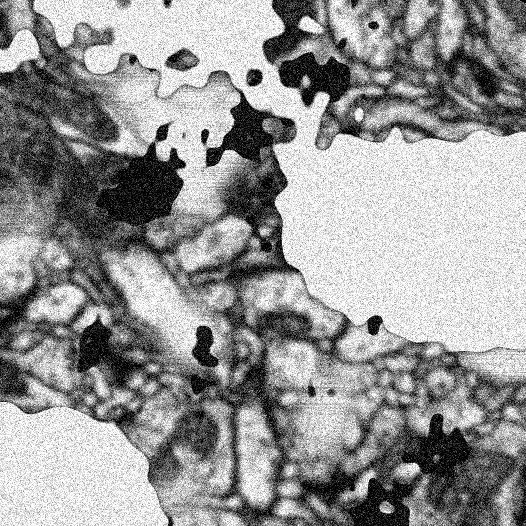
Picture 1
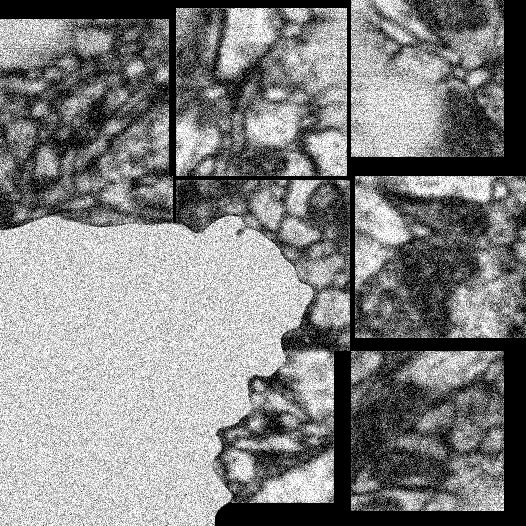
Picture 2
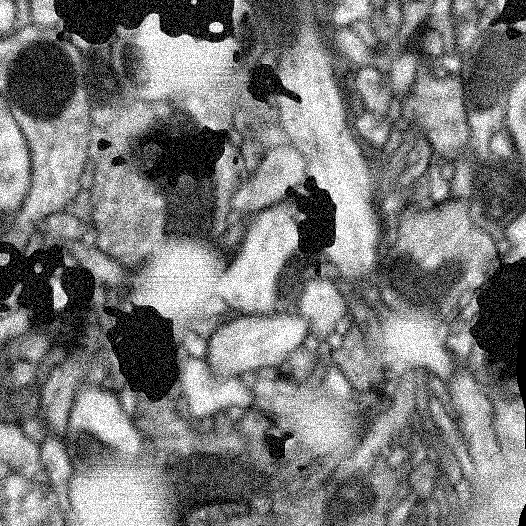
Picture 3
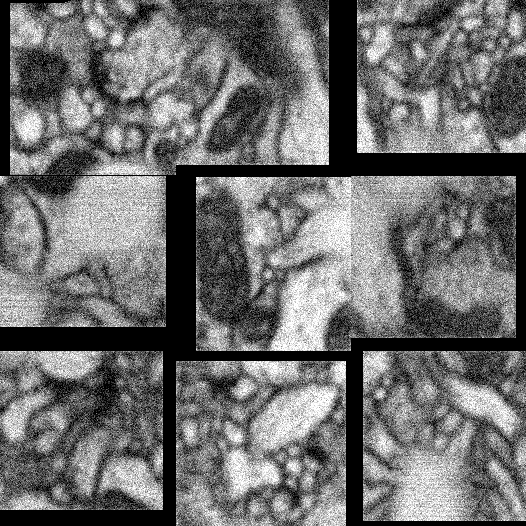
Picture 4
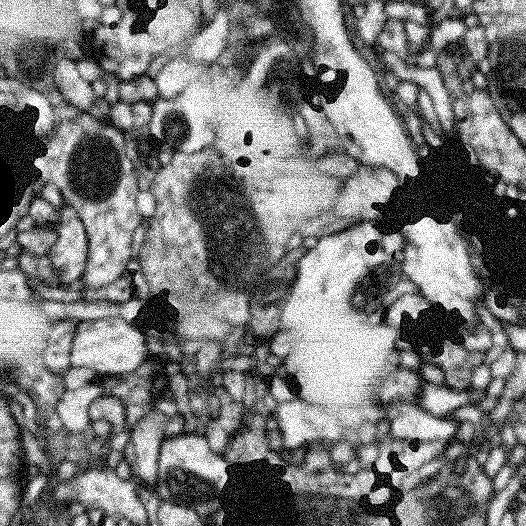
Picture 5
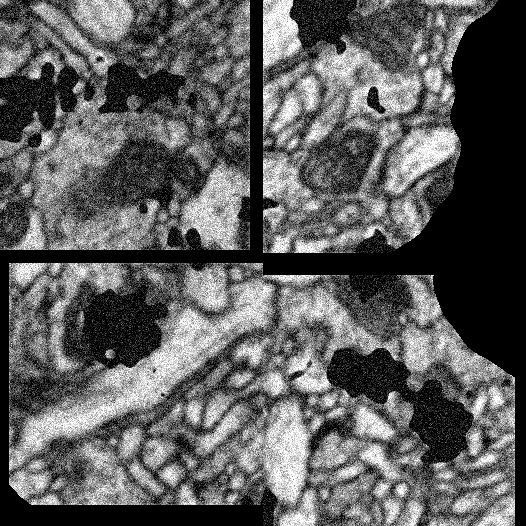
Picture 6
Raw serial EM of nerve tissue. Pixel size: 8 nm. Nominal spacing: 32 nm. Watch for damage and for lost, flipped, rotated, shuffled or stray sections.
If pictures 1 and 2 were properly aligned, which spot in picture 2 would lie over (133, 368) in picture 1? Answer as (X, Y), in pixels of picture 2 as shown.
(282, 430)

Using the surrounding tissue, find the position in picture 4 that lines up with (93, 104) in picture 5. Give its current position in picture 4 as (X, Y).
(87, 124)

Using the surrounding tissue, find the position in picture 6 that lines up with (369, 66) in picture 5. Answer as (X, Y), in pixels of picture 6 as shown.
(155, 405)

